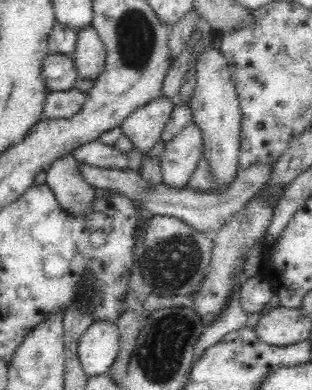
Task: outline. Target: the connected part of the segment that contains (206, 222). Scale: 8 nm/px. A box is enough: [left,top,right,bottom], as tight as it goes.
[77,161,273,239]

